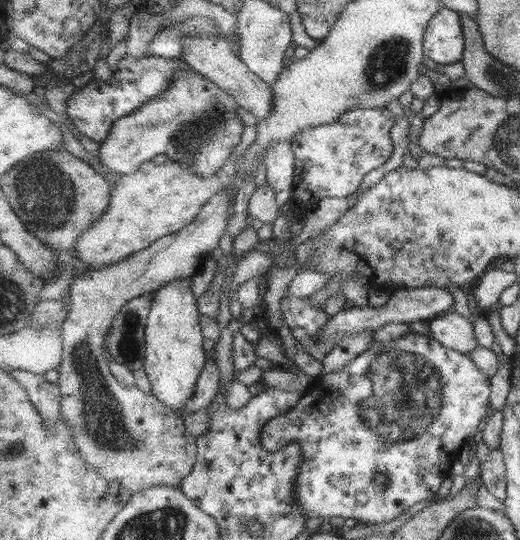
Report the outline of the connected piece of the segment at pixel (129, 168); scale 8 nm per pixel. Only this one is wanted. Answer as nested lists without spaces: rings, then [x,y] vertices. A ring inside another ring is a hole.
[[[179,71],[174,80],[166,93],[140,106],[134,115],[115,122],[109,137],[100,144],[99,160],[103,165],[117,174],[131,174],[145,163],[151,162],[155,156],[167,155],[168,160],[186,166],[187,170],[197,176],[211,178],[223,171],[229,159],[234,159],[235,146],[239,146],[243,140],[243,122],[237,114],[239,105],[233,95],[197,71]]]

